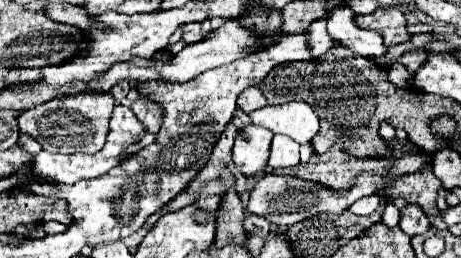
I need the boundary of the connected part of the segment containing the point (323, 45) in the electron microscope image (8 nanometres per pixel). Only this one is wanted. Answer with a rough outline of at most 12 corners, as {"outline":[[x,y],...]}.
{"outline":[[326,18],[306,28],[312,58],[320,58],[334,46],[326,32]]}

